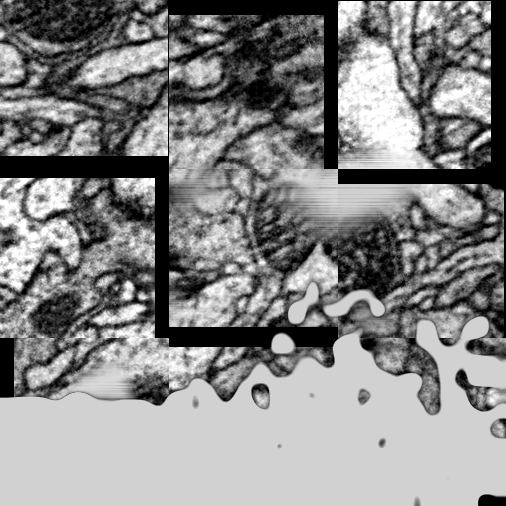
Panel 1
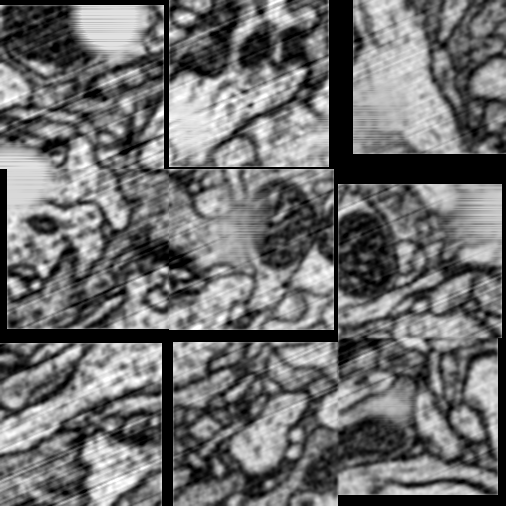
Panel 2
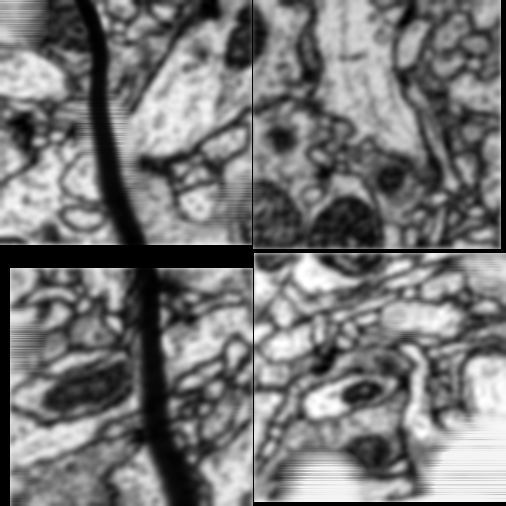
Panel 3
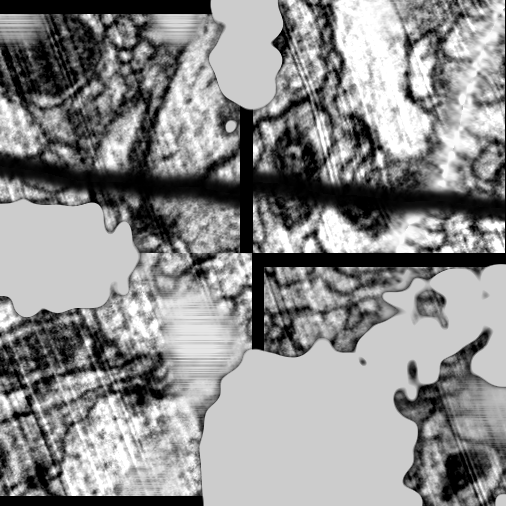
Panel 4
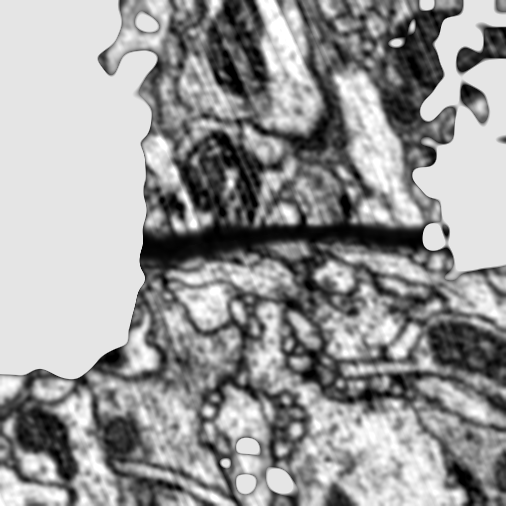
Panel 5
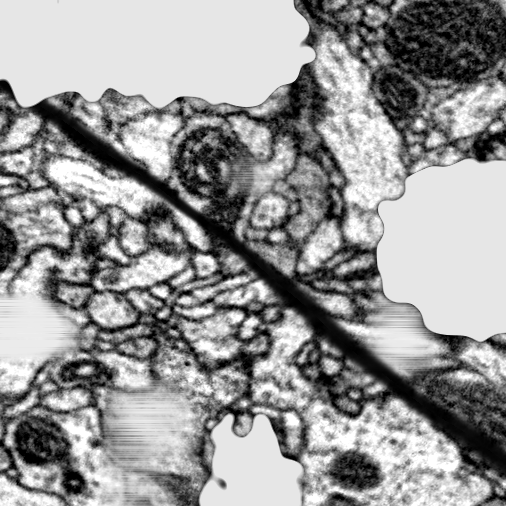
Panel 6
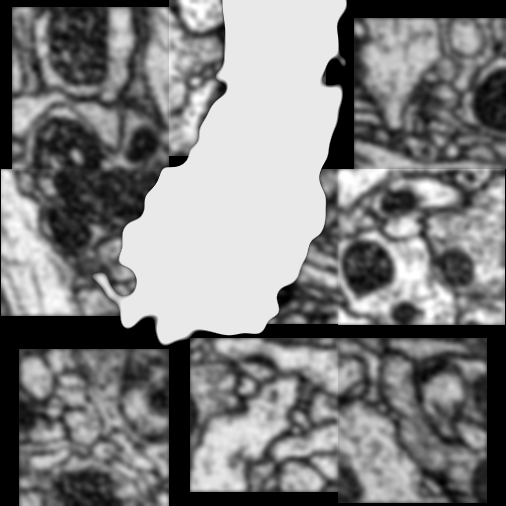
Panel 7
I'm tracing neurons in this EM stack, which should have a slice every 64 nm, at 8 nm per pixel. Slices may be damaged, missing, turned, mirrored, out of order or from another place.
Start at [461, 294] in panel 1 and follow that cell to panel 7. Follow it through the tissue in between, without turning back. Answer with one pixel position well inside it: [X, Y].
[260, 472]

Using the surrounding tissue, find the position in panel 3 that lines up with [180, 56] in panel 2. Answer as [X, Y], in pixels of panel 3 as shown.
[169, 52]

